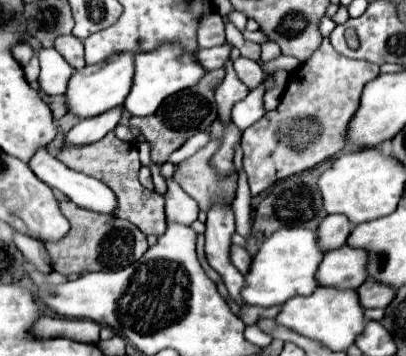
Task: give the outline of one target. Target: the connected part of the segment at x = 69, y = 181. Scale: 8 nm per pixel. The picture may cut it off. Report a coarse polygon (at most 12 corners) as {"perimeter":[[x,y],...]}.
{"perimeter":[[47,148],[31,156],[41,182],[81,208],[113,214],[117,196],[97,178],[63,166]]}

